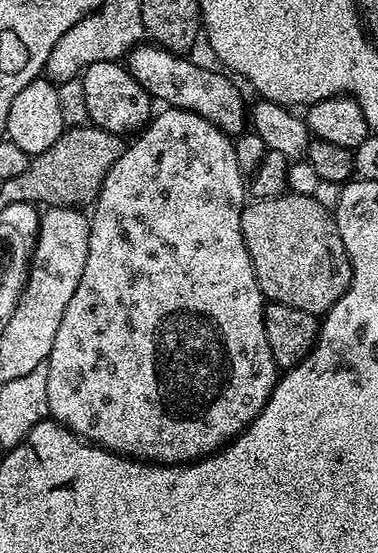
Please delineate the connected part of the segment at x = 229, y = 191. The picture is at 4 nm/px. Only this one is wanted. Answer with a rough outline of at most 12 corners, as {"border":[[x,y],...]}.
{"border":[[235,142],[110,165],[48,413],[195,463],[278,378]]}

